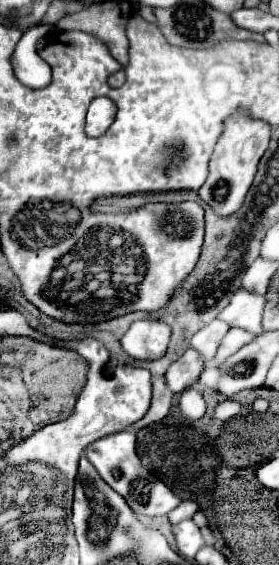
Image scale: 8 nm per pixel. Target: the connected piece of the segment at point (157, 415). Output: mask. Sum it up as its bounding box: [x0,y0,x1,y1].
[131,377,173,431]

